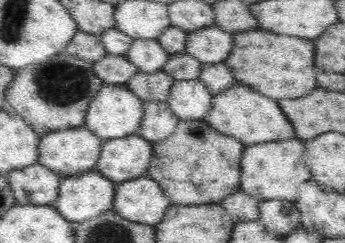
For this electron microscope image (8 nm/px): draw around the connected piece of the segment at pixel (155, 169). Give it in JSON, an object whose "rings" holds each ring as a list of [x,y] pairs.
{"rings":[[[203,119],[180,120],[174,132],[161,141],[153,144],[153,157],[147,168],[147,176],[159,182],[166,196],[170,196],[176,204],[206,204],[206,202],[218,202],[226,198],[228,194],[236,192],[240,186],[240,160],[242,160],[244,144],[240,144],[234,138],[228,138],[224,134],[218,134]]]}

